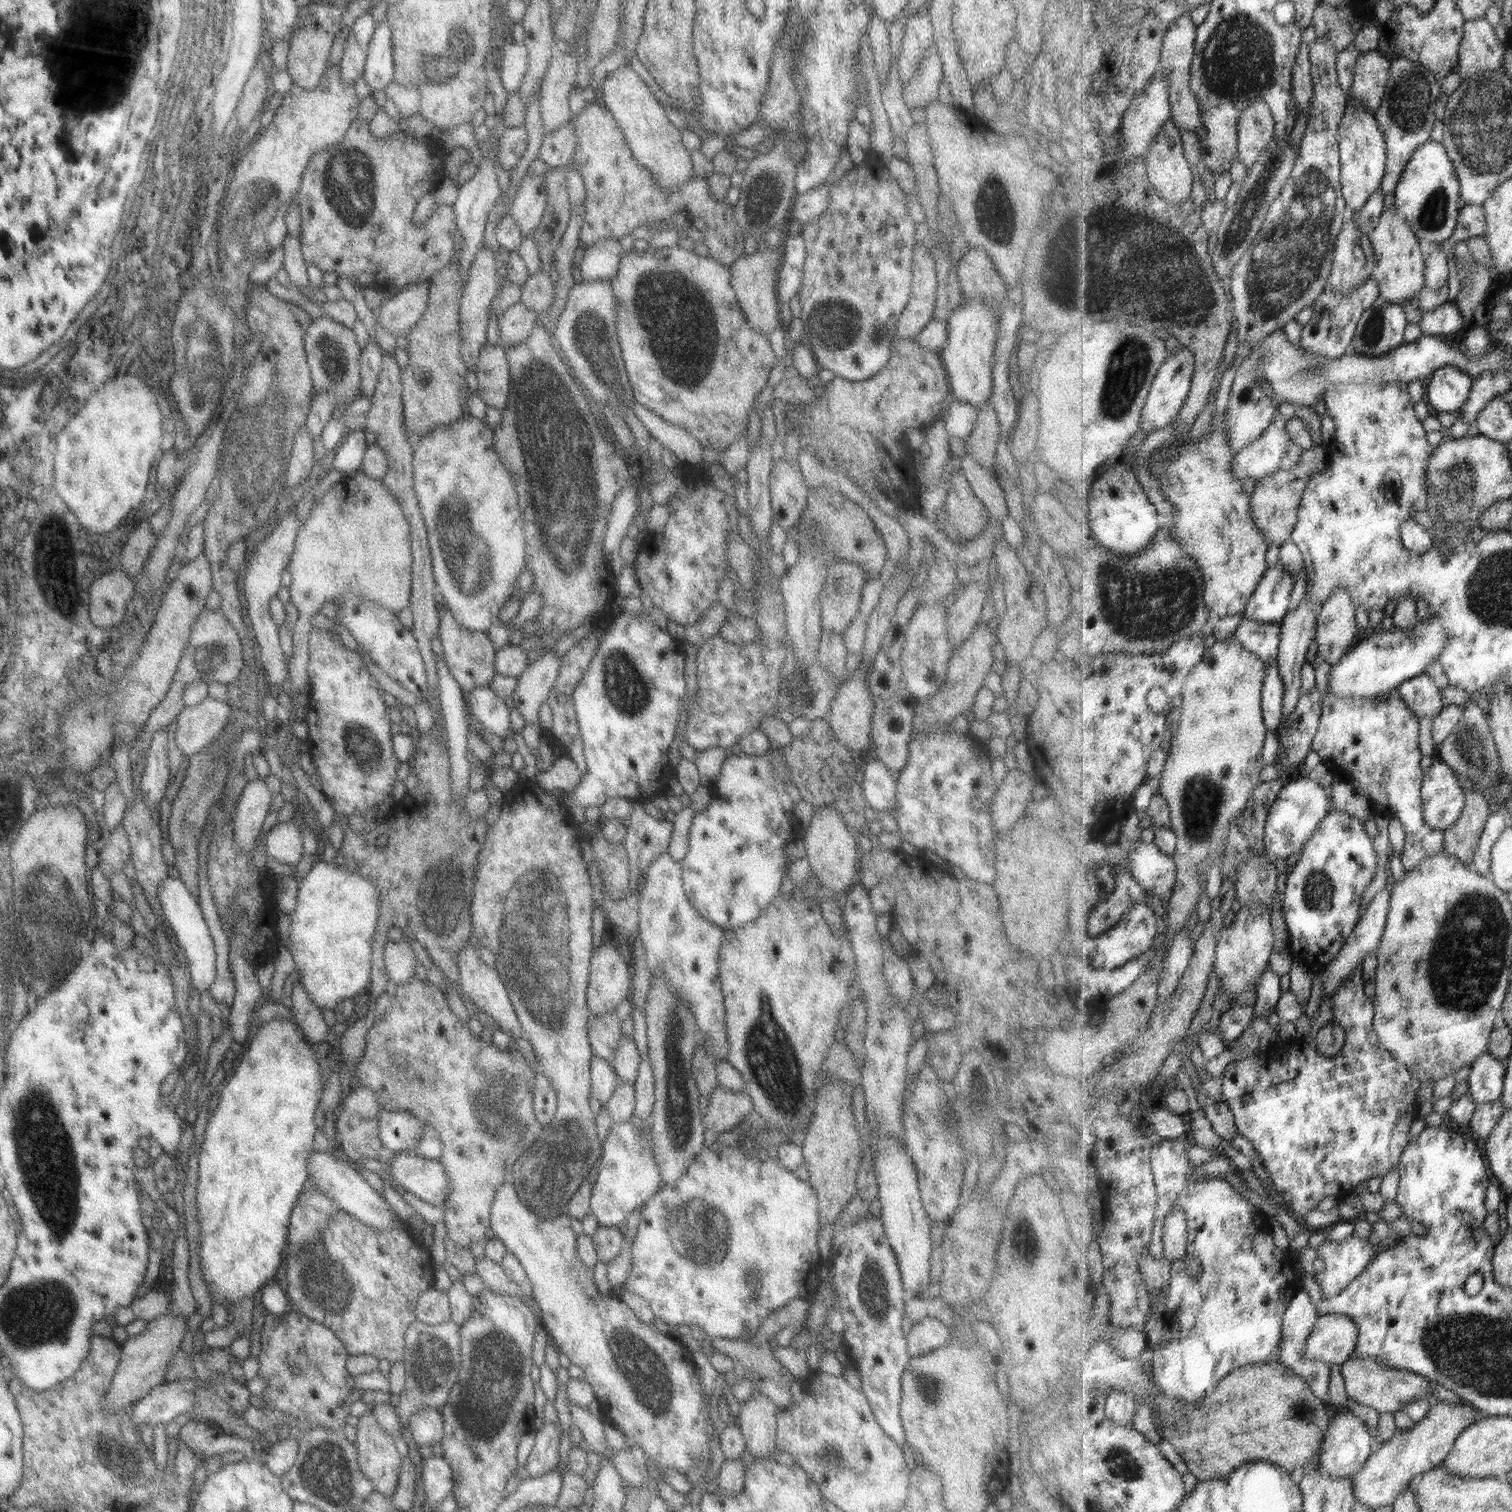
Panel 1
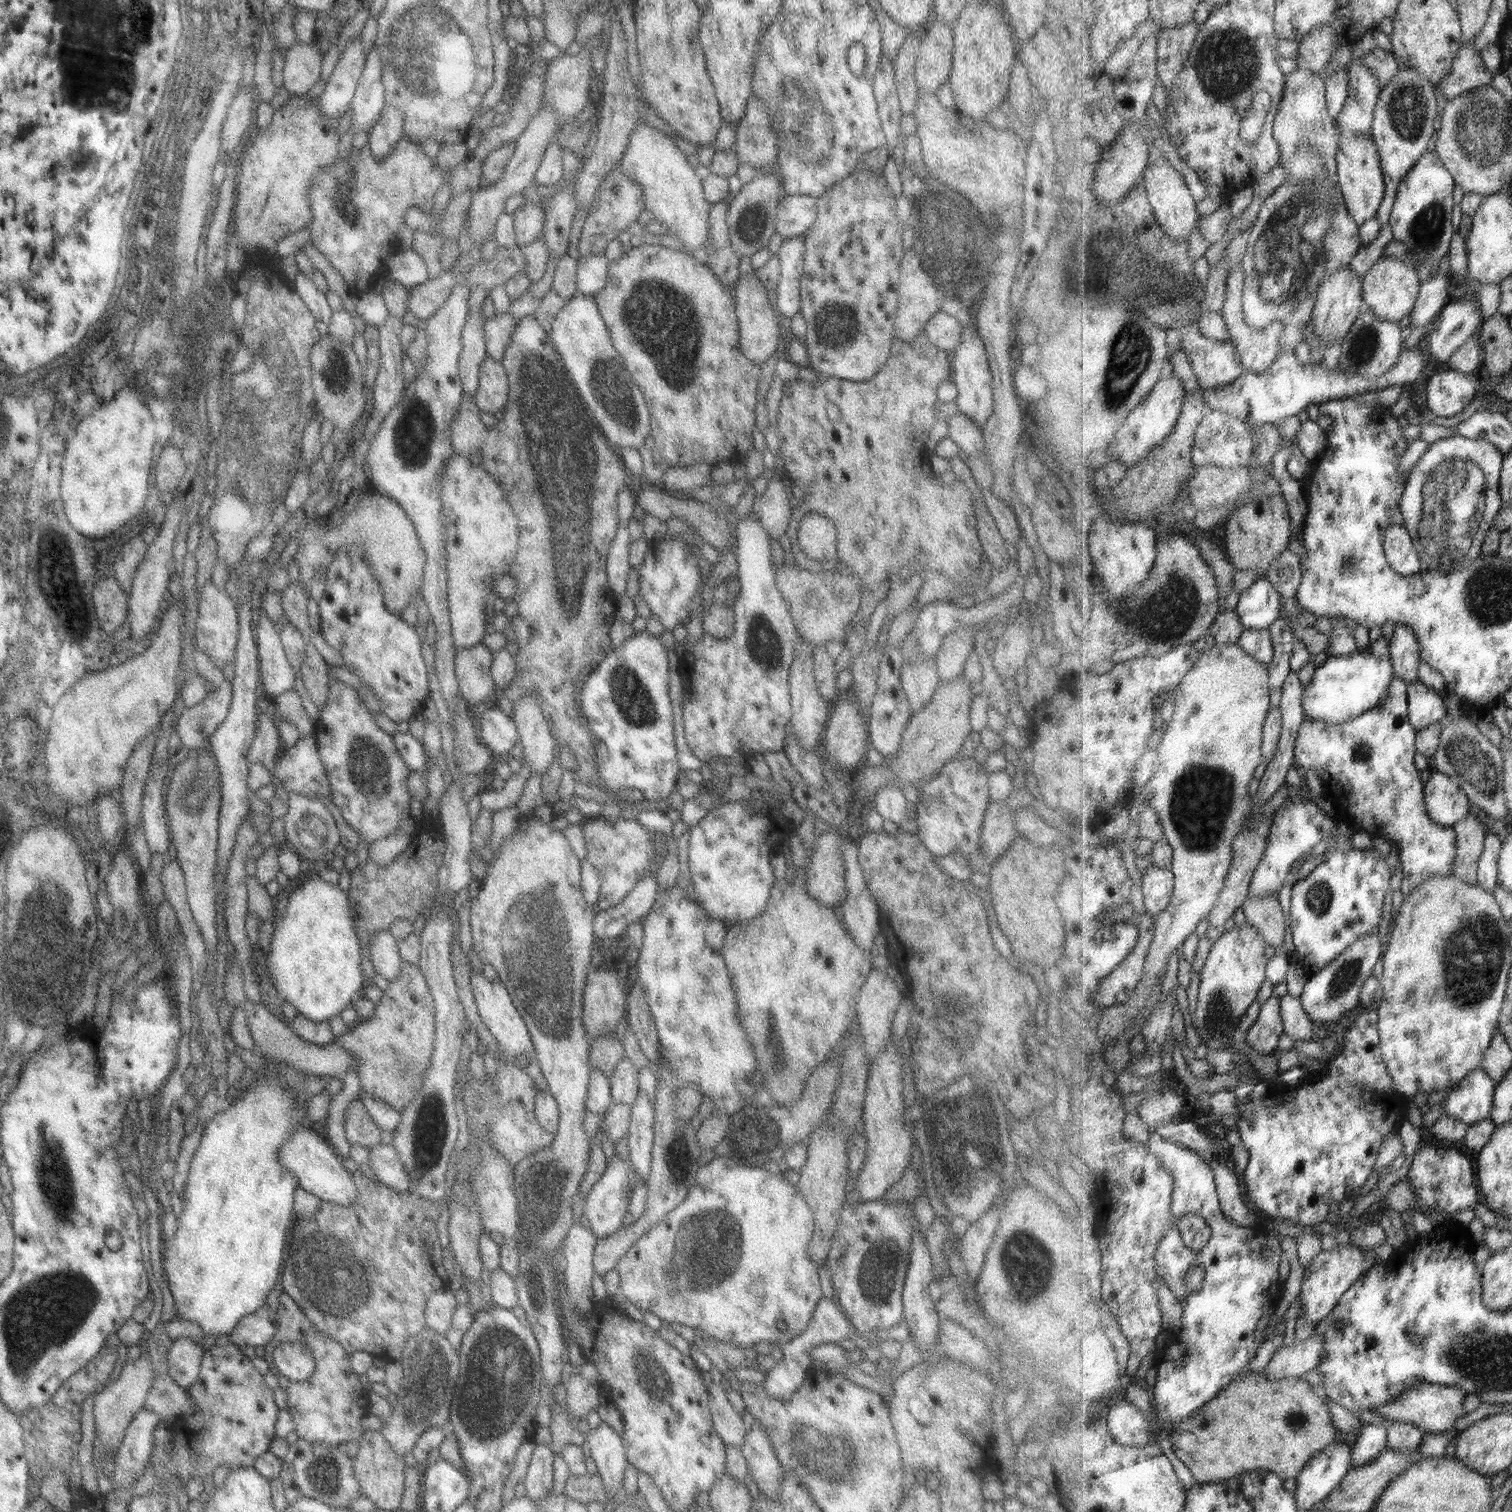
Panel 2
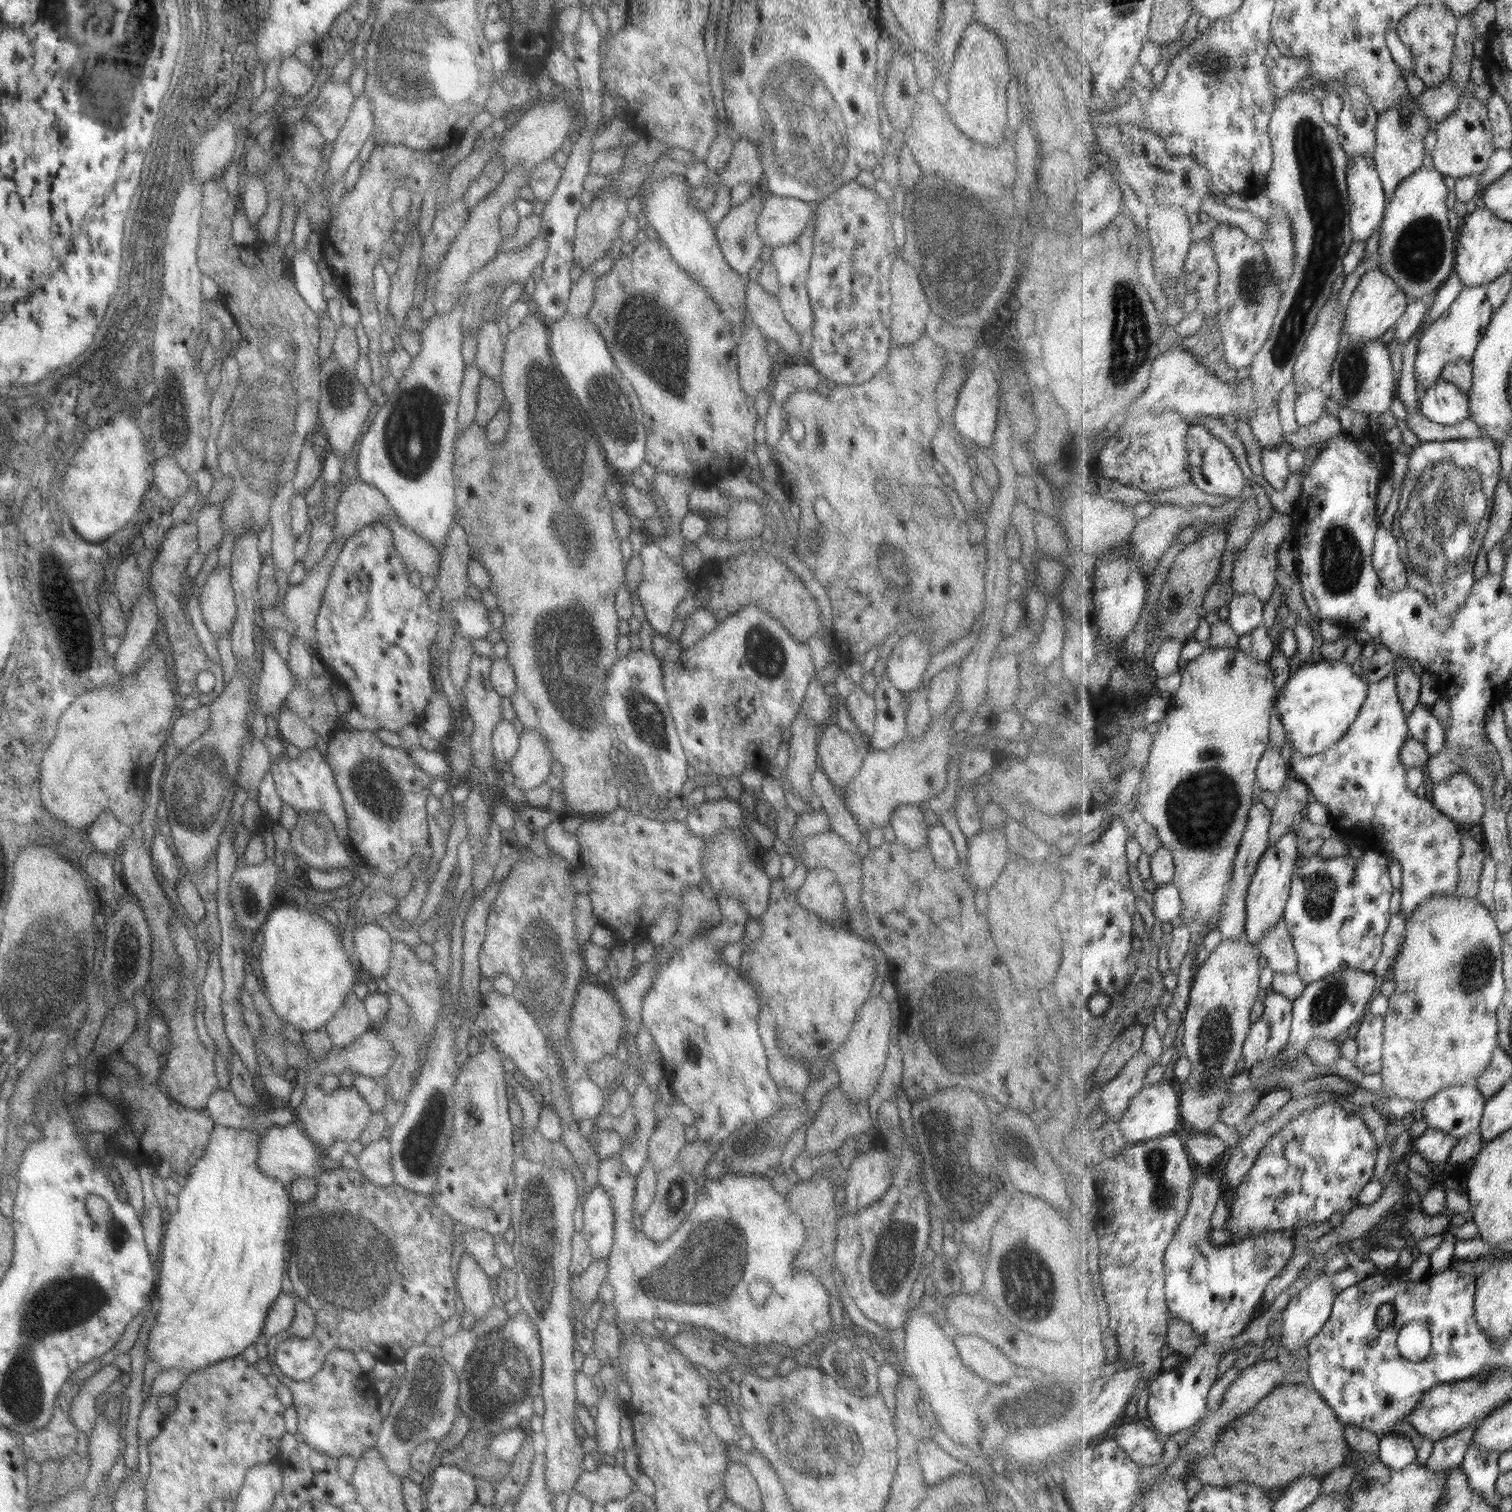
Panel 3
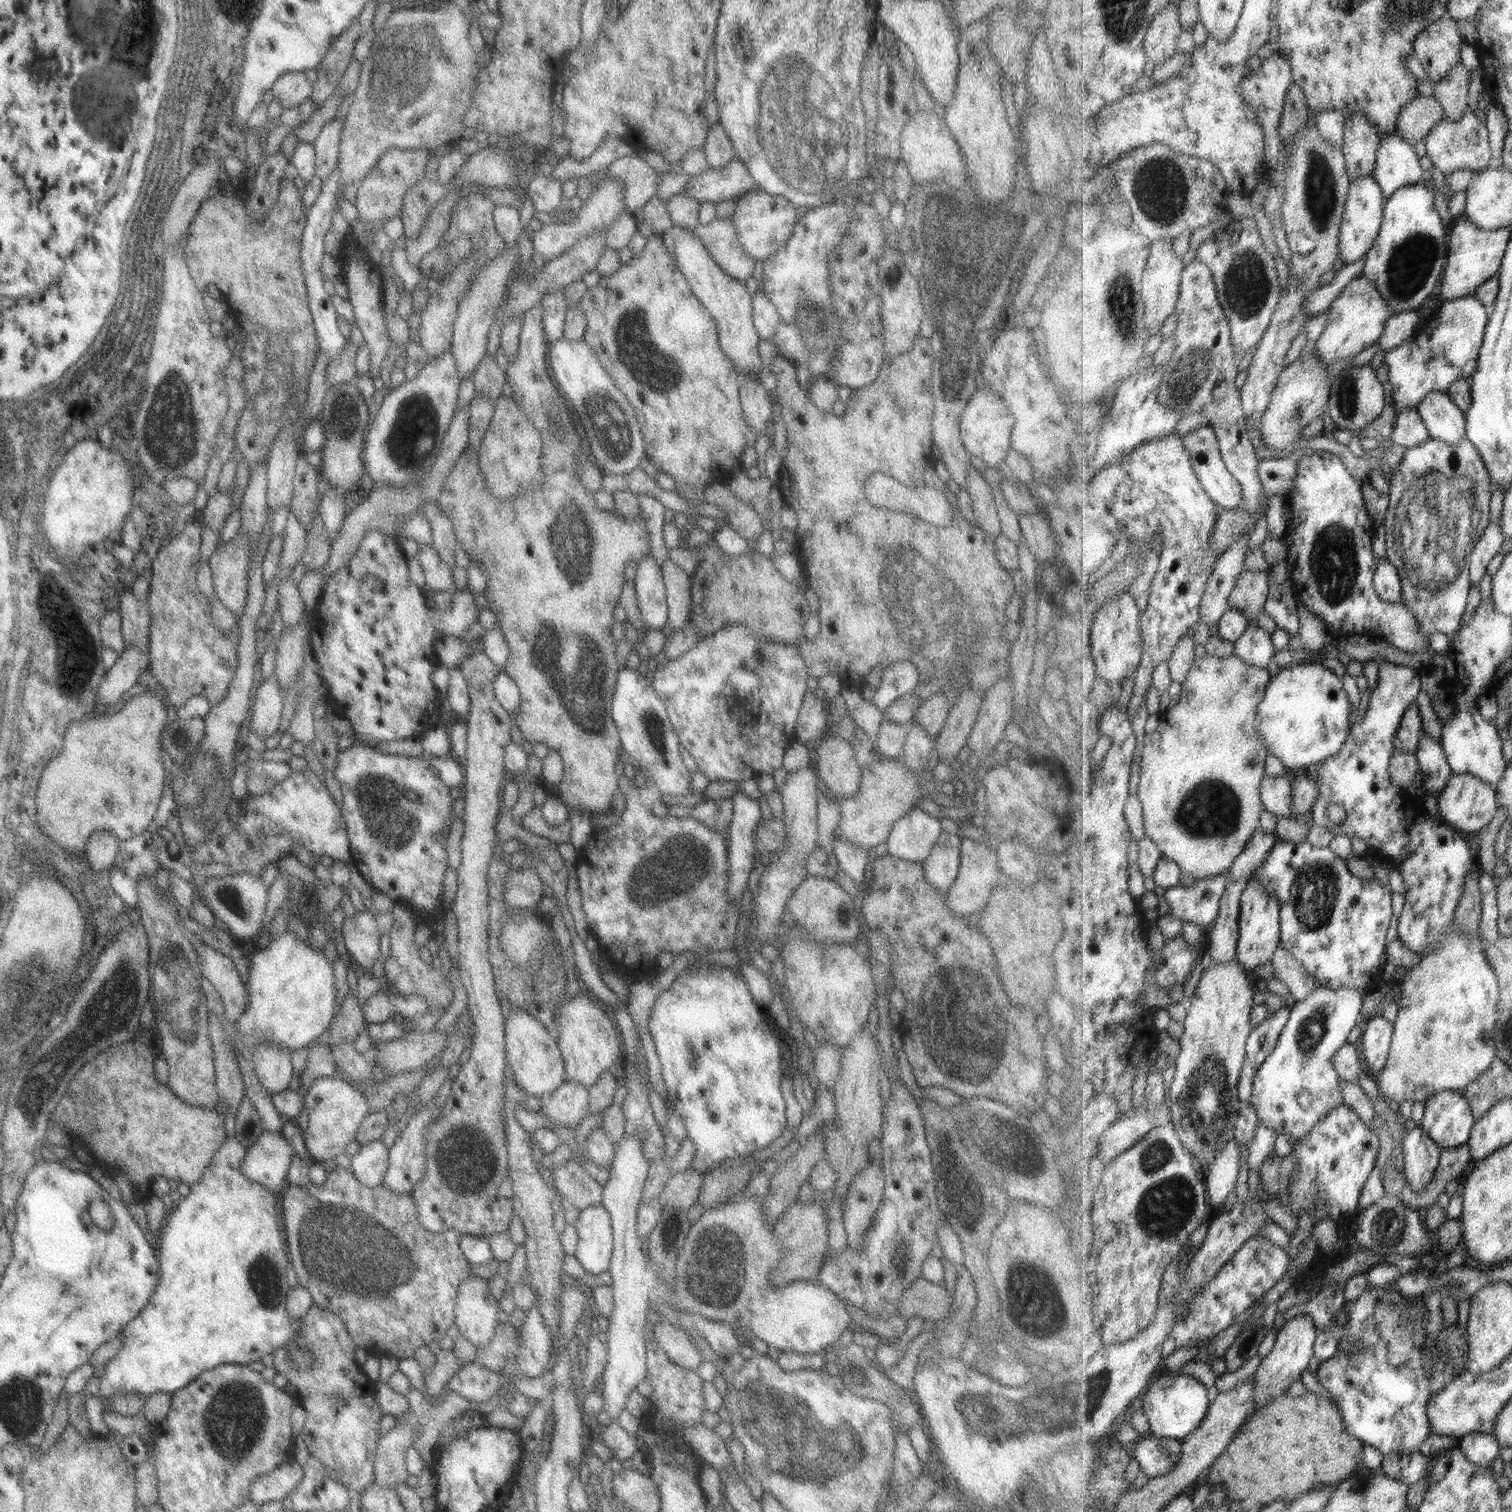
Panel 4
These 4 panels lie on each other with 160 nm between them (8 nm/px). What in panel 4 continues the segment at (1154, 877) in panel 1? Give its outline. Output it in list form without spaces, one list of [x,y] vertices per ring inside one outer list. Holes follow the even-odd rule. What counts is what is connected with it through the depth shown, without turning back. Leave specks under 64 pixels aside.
[[[1230,874],[1196,880],[1190,886],[1179,883],[1166,889],[1171,913],[1181,920],[1209,929],[1220,913],[1220,905],[1230,885]]]

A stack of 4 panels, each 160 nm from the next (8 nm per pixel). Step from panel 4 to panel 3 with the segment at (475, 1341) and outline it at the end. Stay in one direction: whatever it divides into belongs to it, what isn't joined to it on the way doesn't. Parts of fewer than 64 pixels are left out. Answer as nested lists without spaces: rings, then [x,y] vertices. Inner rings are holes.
[[[464,1246],[463,1252],[455,1272],[456,1294],[461,1298],[463,1308],[469,1312],[469,1316],[483,1319],[494,1307],[491,1301],[492,1291],[489,1288],[489,1279],[471,1255],[466,1253]]]

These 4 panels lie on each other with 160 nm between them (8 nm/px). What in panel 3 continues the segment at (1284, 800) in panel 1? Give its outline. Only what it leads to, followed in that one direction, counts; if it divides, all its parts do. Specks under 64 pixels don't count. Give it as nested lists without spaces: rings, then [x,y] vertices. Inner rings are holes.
[[[1291,828],[1276,844],[1265,852],[1260,860],[1257,872],[1253,875],[1246,898],[1246,938],[1255,947],[1262,941],[1264,934],[1284,918],[1286,906],[1291,894],[1295,865],[1301,857],[1301,848],[1306,844],[1302,836]]]

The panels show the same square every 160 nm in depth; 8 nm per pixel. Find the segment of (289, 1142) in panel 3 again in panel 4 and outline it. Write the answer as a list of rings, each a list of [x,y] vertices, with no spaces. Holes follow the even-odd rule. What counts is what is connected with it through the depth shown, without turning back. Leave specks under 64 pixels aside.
[[[263,1131],[257,1140],[245,1149],[240,1171],[245,1178],[263,1186],[271,1195],[279,1196],[293,1156],[296,1155],[291,1145],[281,1134]]]

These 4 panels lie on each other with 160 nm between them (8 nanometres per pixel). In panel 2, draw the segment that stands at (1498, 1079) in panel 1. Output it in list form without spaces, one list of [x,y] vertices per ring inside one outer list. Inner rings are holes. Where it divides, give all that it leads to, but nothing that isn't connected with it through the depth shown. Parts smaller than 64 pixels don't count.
[[[1479,1068],[1452,1086],[1443,1102],[1443,1115],[1469,1126],[1490,1118],[1498,1084]]]

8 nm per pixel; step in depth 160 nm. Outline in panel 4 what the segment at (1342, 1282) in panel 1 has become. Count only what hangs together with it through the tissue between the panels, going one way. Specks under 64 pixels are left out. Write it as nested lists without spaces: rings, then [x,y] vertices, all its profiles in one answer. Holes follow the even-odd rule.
[[[1299,1314],[1282,1326],[1269,1354],[1263,1357],[1254,1372],[1256,1391],[1254,1394],[1254,1410],[1261,1409],[1265,1404],[1285,1394],[1293,1382],[1301,1380],[1301,1374],[1311,1365],[1311,1358],[1315,1356],[1315,1338],[1317,1326],[1308,1314]]]

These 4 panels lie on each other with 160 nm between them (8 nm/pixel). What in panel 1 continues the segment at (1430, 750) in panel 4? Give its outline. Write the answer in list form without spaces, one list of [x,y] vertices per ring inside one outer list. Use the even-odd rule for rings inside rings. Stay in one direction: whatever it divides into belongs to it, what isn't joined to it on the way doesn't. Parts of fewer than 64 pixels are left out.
[[[1426,672],[1397,688],[1401,698],[1417,717],[1437,717],[1445,709],[1443,691]]]

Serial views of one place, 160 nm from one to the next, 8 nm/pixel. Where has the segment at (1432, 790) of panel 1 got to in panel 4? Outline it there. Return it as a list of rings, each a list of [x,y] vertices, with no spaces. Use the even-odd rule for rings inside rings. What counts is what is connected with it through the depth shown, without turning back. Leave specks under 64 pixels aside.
[[[1452,773],[1446,787],[1438,795],[1437,806],[1446,823],[1462,833],[1477,833],[1495,818],[1499,804],[1495,788],[1490,782],[1485,782],[1473,774]]]

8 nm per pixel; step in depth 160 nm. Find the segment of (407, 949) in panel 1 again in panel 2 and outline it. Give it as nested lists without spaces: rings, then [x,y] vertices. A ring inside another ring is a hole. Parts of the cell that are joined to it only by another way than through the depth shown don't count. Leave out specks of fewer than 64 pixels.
[[[387,931],[373,933],[368,942],[368,955],[375,974],[387,981],[397,978],[402,962],[398,955],[396,938],[391,934]]]

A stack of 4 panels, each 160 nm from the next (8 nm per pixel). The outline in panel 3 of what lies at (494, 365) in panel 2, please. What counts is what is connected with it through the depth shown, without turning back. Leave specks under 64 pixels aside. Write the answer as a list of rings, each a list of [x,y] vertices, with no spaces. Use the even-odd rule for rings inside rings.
[[[482,376],[476,394],[474,422],[484,428],[489,420],[491,420],[491,417],[500,410],[502,400],[500,383],[497,380],[491,380],[486,376]]]

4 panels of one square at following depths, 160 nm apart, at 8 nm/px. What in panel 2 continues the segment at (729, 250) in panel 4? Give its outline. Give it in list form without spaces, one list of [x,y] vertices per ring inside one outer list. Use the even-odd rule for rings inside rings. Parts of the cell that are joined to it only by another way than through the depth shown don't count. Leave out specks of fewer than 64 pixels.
[[[767,171],[757,172],[756,176],[745,183],[731,198],[726,210],[726,225],[729,231],[729,243],[735,249],[736,256],[751,257],[757,251],[766,249],[770,236],[774,234],[775,211],[779,199],[785,194],[780,187],[777,174]]]

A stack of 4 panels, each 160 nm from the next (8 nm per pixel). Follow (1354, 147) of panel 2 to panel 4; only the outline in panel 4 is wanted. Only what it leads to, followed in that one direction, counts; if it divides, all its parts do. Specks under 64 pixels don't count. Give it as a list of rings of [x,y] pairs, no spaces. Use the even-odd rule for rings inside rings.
[[[1373,174],[1357,178],[1350,184],[1350,193],[1348,194],[1346,210],[1343,215],[1342,238],[1338,246],[1340,259],[1344,265],[1353,264],[1353,262],[1357,262],[1361,258],[1367,258],[1367,254],[1373,248],[1382,230],[1386,201],[1387,198],[1382,186],[1379,186]]]

